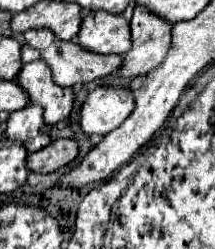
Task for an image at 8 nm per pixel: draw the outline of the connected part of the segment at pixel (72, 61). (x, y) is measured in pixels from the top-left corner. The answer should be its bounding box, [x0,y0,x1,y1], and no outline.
[25,29,123,87]

